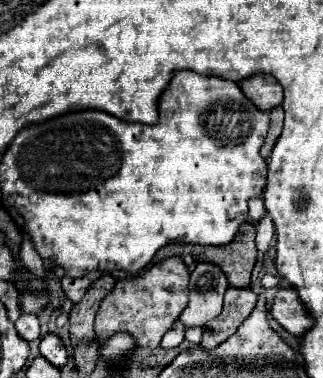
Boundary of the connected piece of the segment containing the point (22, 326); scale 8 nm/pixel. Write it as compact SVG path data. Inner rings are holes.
M22 314L16 320L16 330L28 342L40 338L40 322L38 322L38 316L36 314Z

